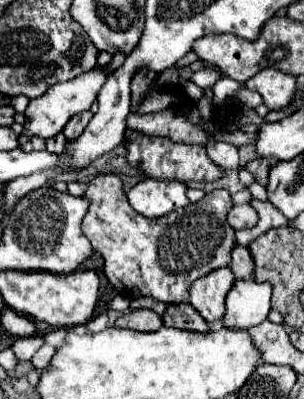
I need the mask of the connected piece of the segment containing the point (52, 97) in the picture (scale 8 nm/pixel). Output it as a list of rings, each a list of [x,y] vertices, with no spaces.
[[[96,66],[94,70],[82,74],[82,76],[76,76],[74,80],[70,82],[62,82],[62,84],[54,84],[54,88],[46,90],[46,94],[42,94],[40,98],[34,98],[30,100],[24,116],[26,116],[26,132],[30,136],[40,136],[40,138],[52,138],[56,136],[58,132],[62,132],[62,128],[66,126],[66,122],[74,116],[74,114],[80,114],[84,110],[90,110],[92,102],[96,100],[98,96],[98,90],[102,88],[102,84],[106,82],[106,72],[104,68]]]

